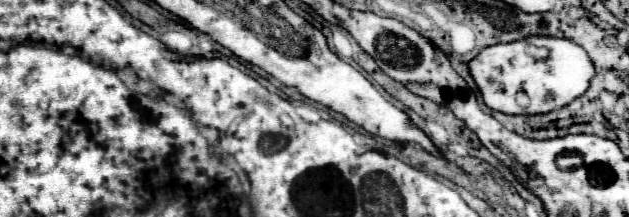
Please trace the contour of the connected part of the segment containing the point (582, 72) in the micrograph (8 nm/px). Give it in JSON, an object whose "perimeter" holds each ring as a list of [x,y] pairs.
{"perimeter":[[[530,36],[525,40],[483,48],[479,56],[471,60],[469,68],[485,104],[503,114],[543,114],[563,108],[585,94],[595,76],[595,66],[579,44],[551,36]]]}

